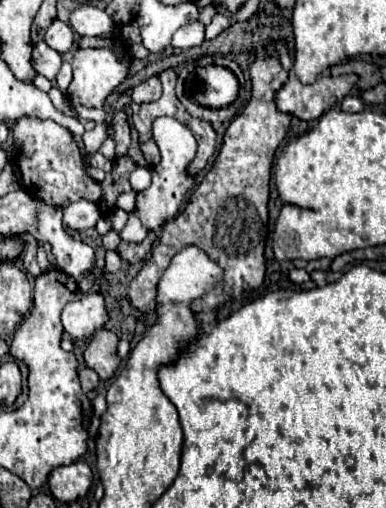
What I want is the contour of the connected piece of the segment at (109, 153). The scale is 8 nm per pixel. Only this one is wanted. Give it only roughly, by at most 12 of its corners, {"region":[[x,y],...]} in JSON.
{"region":[[107,125],[107,139],[99,153],[105,159],[115,159],[113,127]]}

